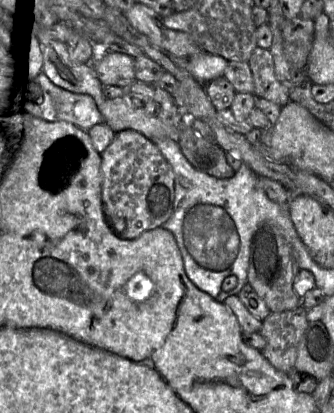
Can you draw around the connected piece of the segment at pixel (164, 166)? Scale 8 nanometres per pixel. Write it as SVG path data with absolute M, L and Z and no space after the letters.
M123 130L116 133L101 157L102 209L117 236L135 239L169 220L174 210L174 173L152 140L137 131Z

